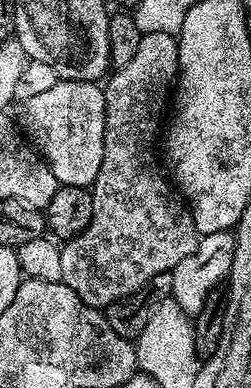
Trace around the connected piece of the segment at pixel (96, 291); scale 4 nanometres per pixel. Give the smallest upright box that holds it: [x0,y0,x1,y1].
[60,33,198,310]

